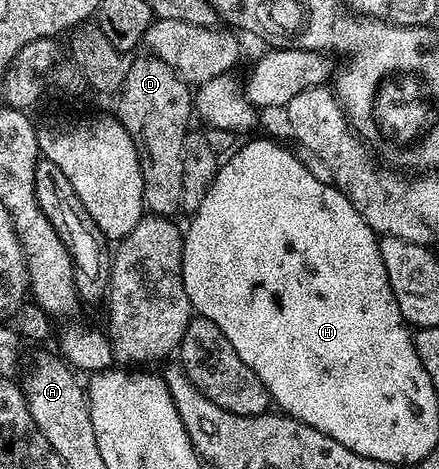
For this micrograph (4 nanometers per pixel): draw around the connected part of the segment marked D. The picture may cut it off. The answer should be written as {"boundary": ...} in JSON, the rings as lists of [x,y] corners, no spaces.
{"boundary":[[[152,54],[144,55],[126,67],[125,81],[116,97],[115,116],[137,147],[146,209],[154,215],[172,217],[181,207],[183,142],[191,130],[189,119],[195,116],[195,96],[190,85],[177,75],[171,65]]]}

